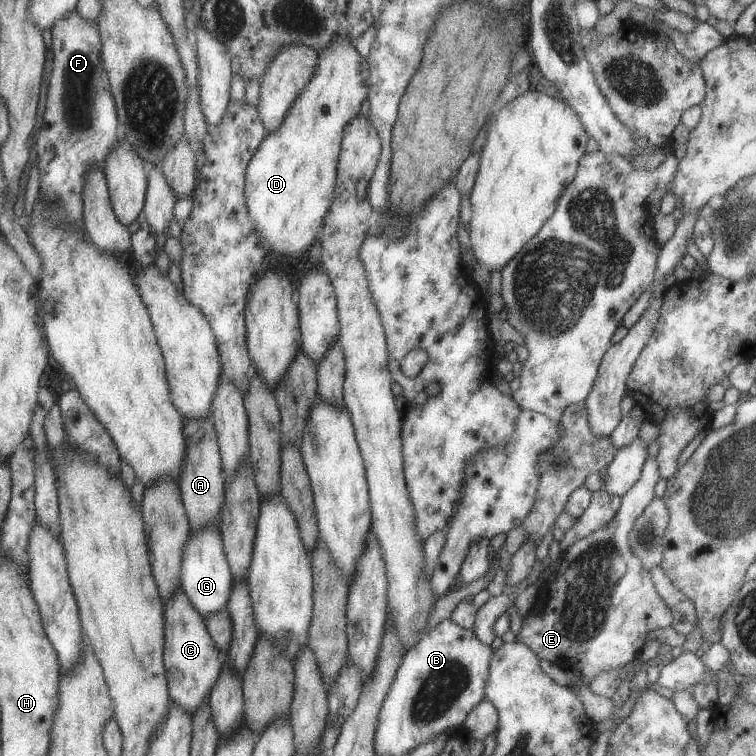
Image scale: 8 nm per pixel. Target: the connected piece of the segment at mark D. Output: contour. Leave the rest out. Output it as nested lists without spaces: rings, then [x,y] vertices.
[[[346,37],[329,44],[320,51],[312,80],[288,109],[281,127],[269,133],[259,144],[246,167],[244,196],[248,218],[257,234],[260,246],[270,258],[299,258],[315,243],[317,231],[322,228],[337,185],[337,158],[340,154],[343,128],[359,115],[360,106],[367,97],[368,63],[354,49]]]

